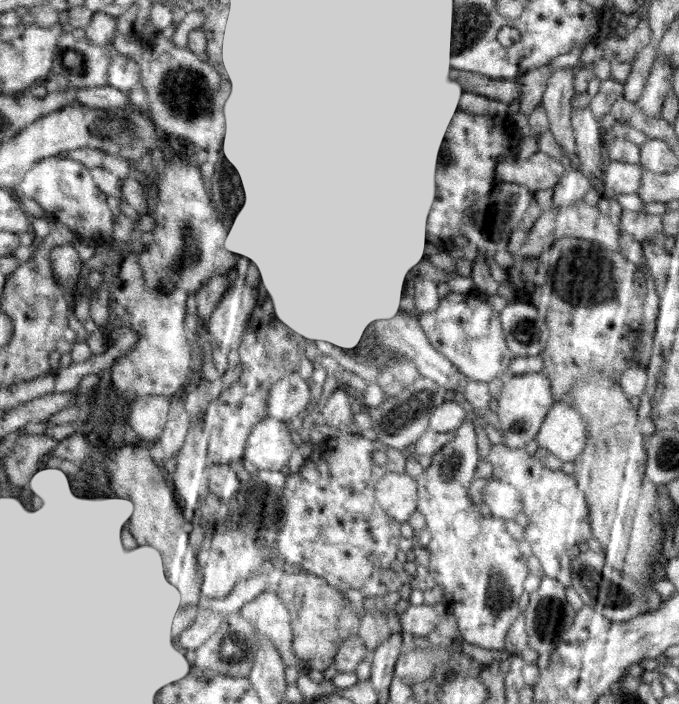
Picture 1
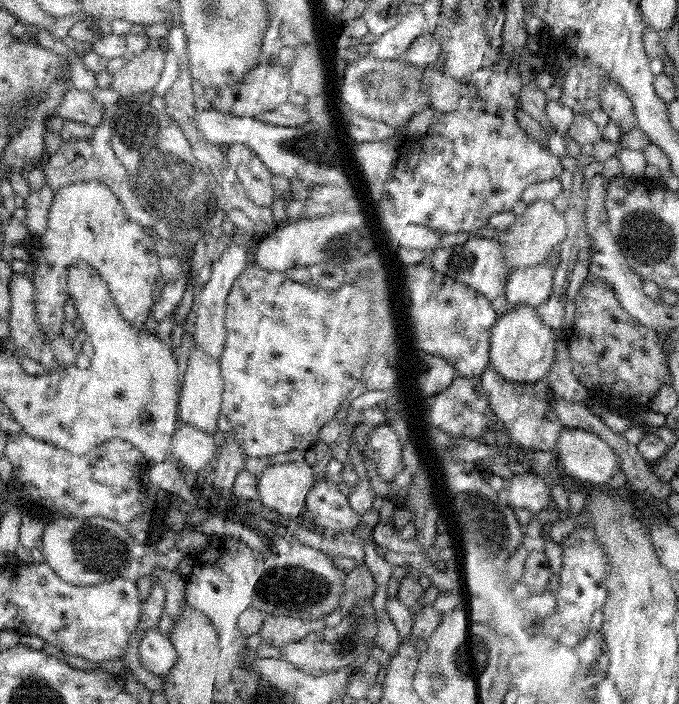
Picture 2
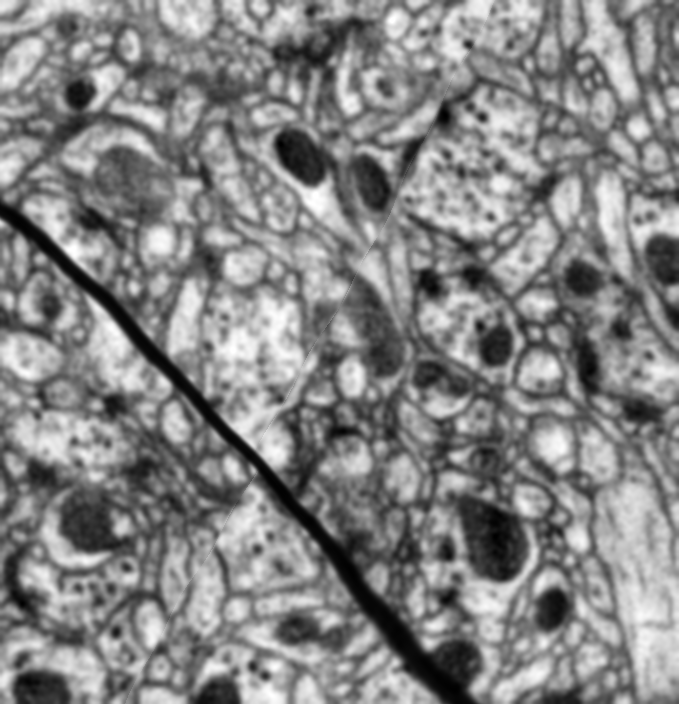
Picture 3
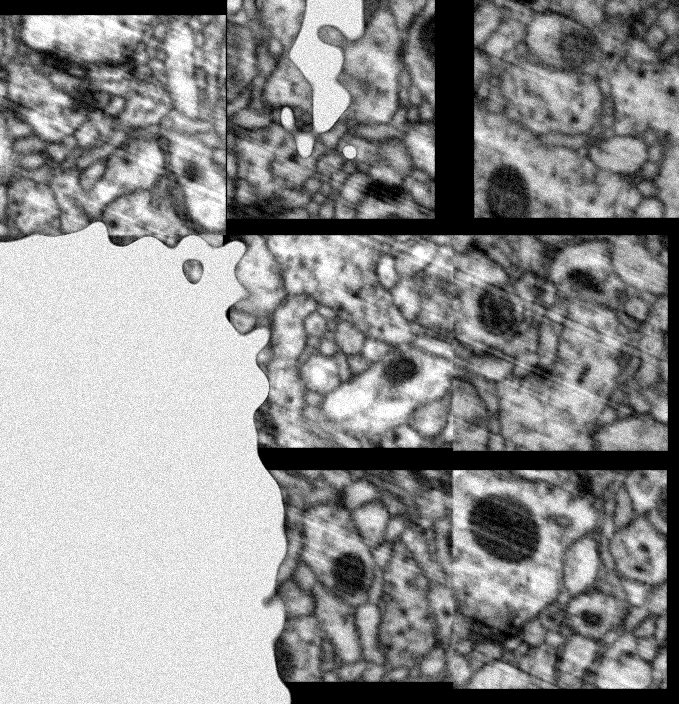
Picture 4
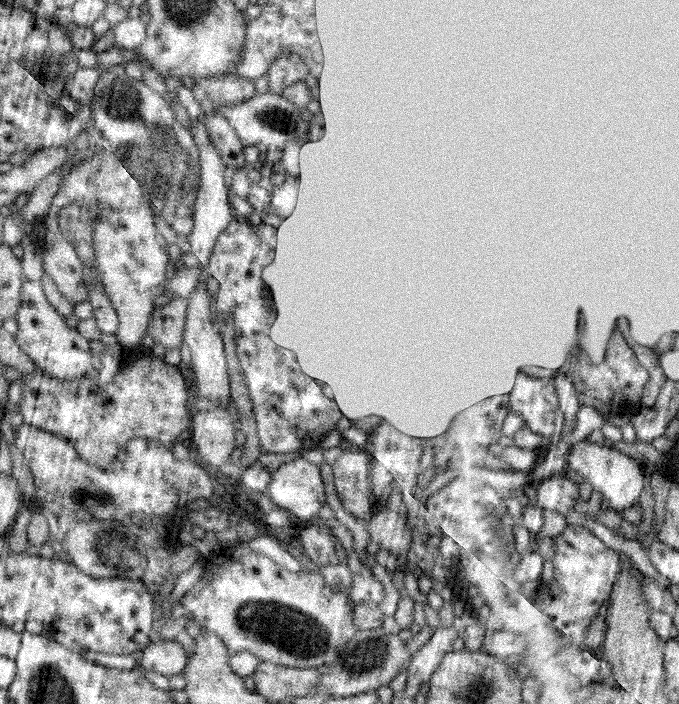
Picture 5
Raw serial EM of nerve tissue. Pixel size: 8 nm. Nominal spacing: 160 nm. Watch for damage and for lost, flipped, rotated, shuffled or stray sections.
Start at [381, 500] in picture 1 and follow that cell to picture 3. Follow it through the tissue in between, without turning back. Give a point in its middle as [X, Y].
[400, 477]

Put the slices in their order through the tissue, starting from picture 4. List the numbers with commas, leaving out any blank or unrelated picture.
4, 5, 2, 3, 1

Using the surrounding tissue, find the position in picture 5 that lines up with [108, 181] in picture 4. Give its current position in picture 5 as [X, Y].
[125, 424]

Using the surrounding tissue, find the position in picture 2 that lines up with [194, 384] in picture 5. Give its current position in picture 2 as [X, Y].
[183, 389]

